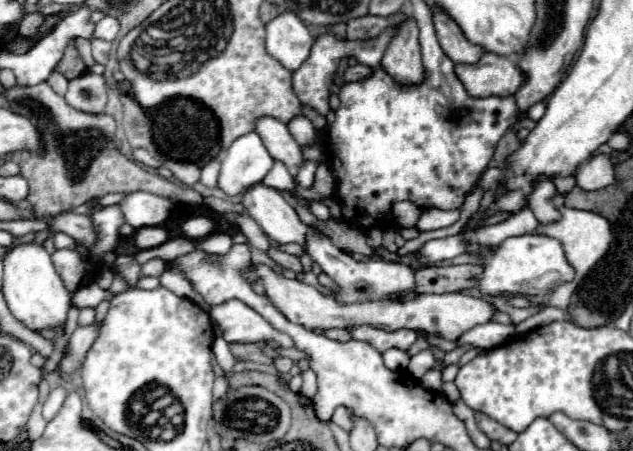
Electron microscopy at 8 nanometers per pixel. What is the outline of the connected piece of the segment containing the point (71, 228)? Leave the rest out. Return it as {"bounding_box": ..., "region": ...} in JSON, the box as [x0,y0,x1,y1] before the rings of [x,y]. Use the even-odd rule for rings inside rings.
{"bounding_box":[48,211,94,245],"region":[[[74,211],[58,213],[52,217],[48,229],[62,231],[62,233],[70,235],[74,241],[80,241],[86,245],[94,243],[94,227],[92,227],[92,219],[88,215],[78,215]]]}

